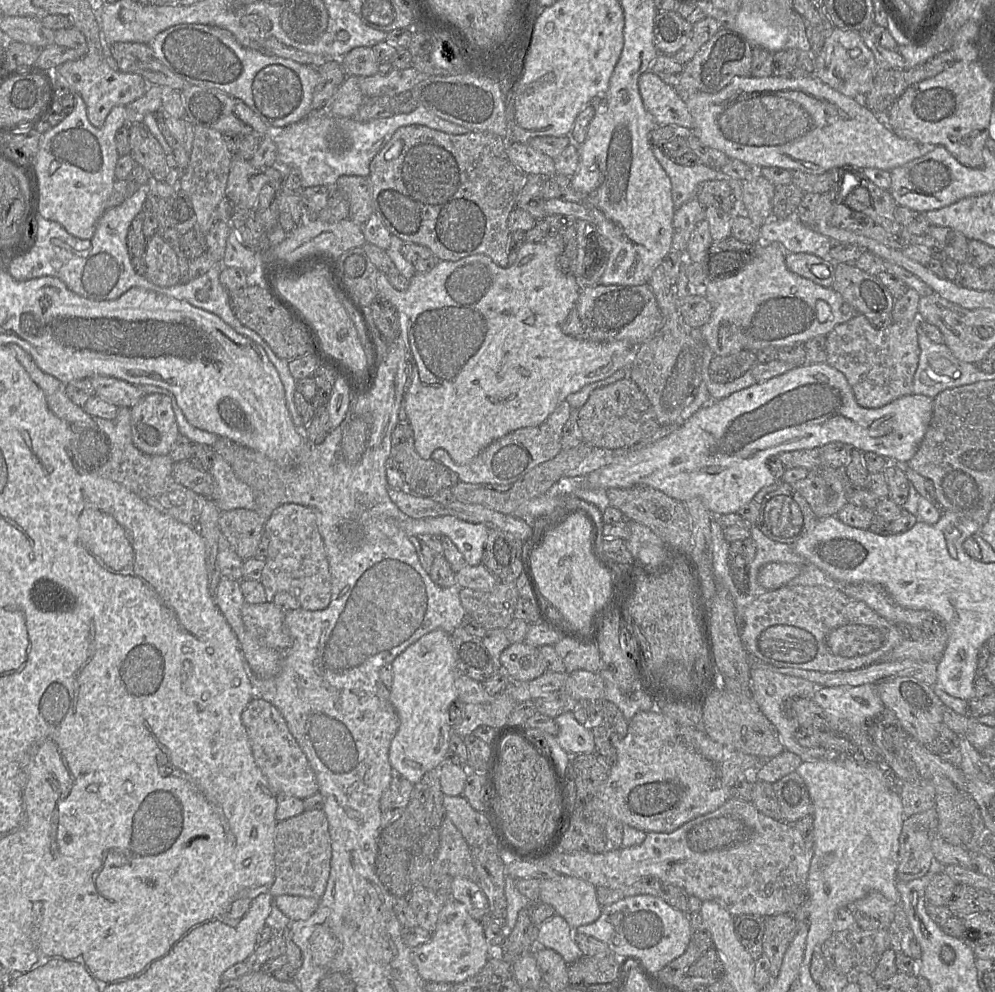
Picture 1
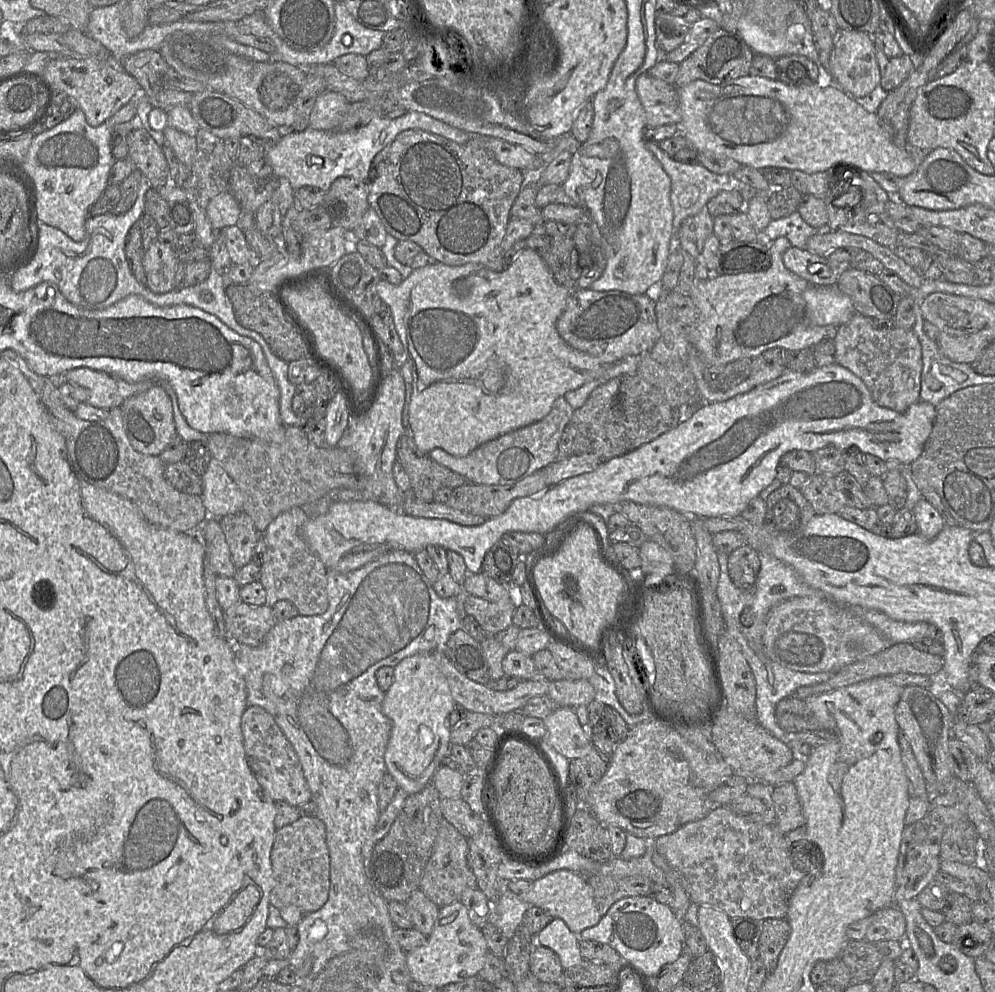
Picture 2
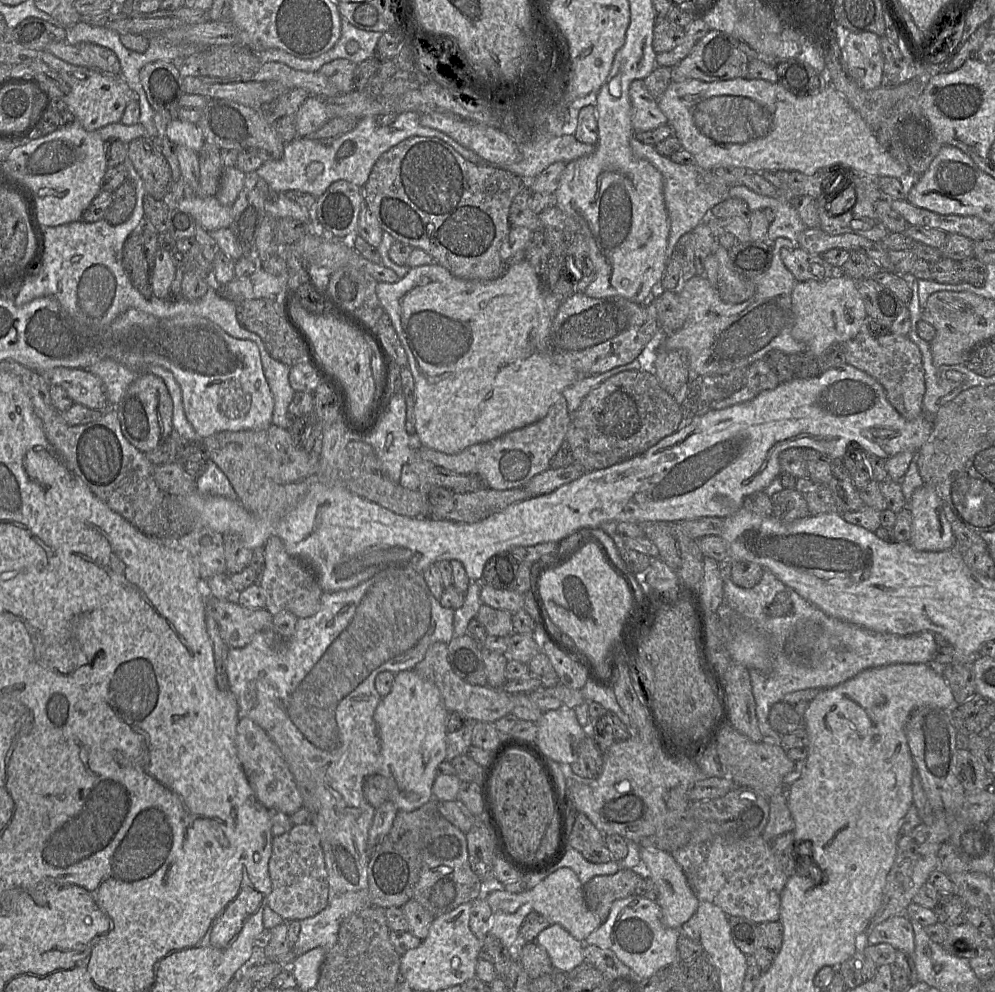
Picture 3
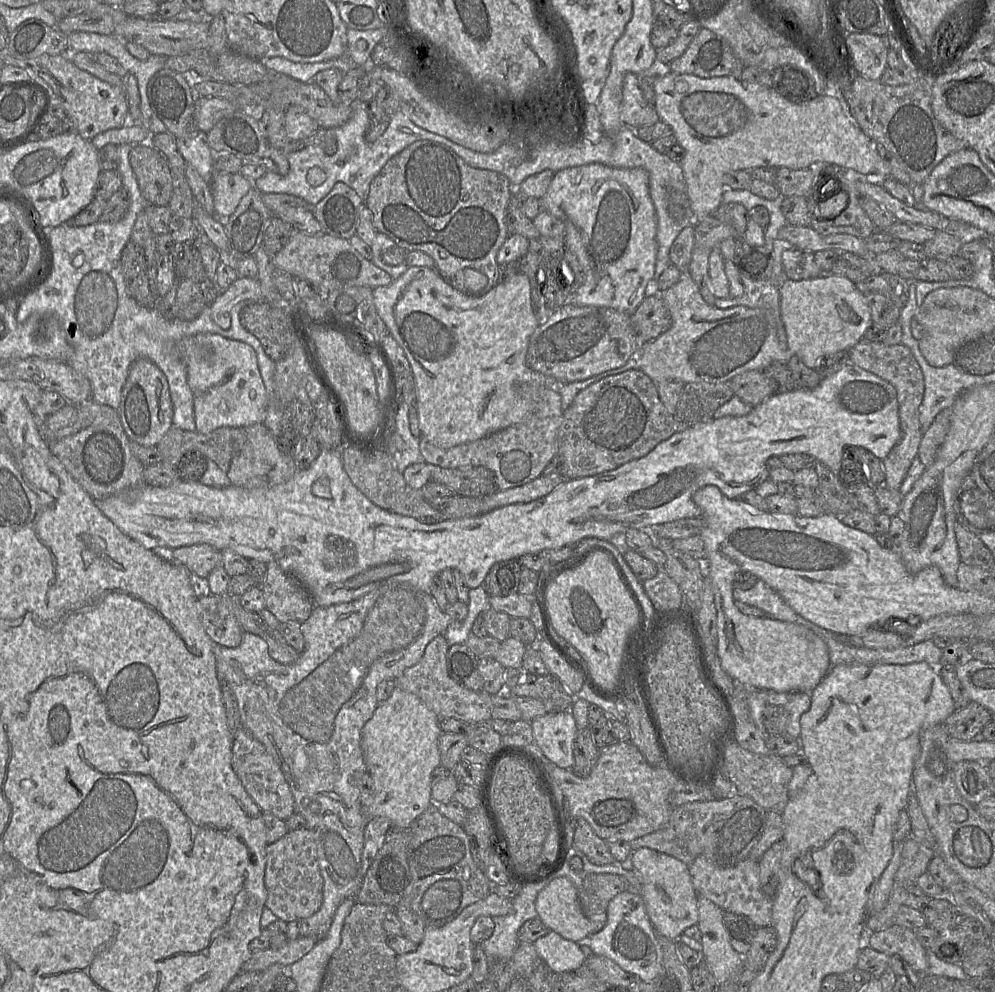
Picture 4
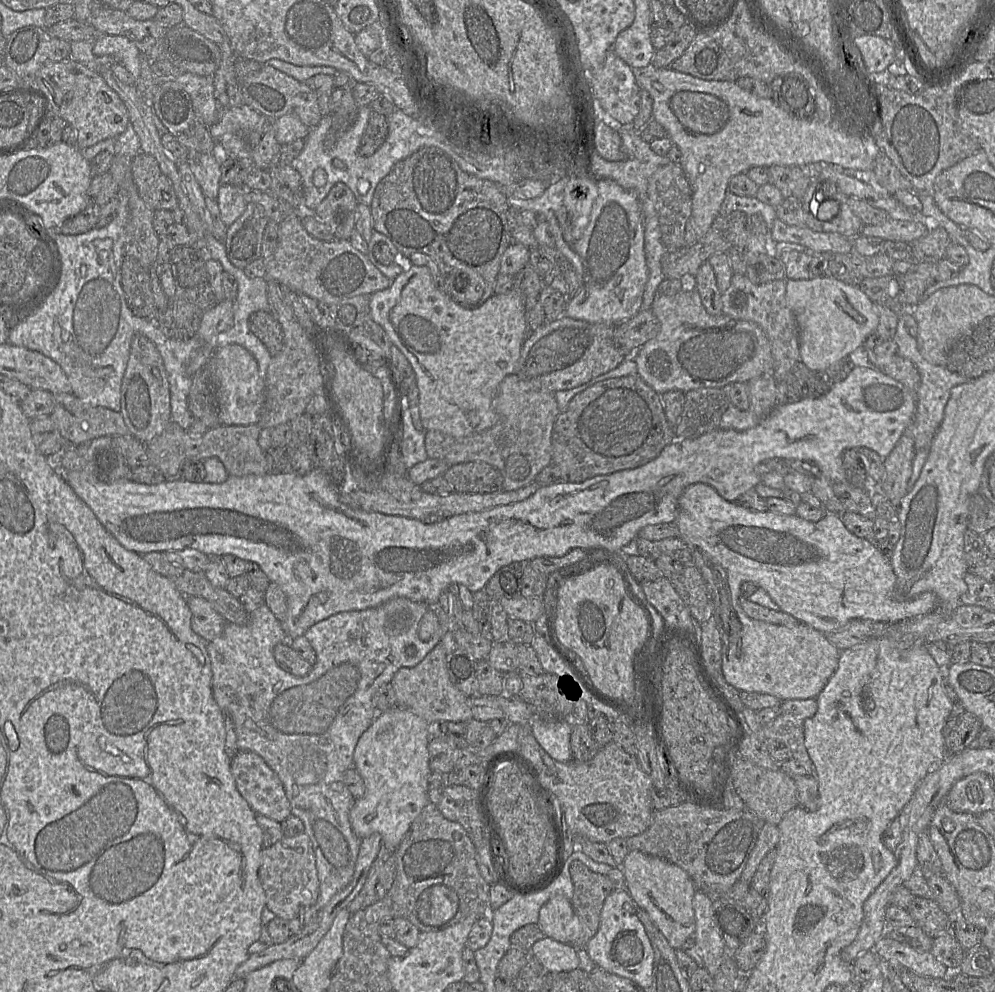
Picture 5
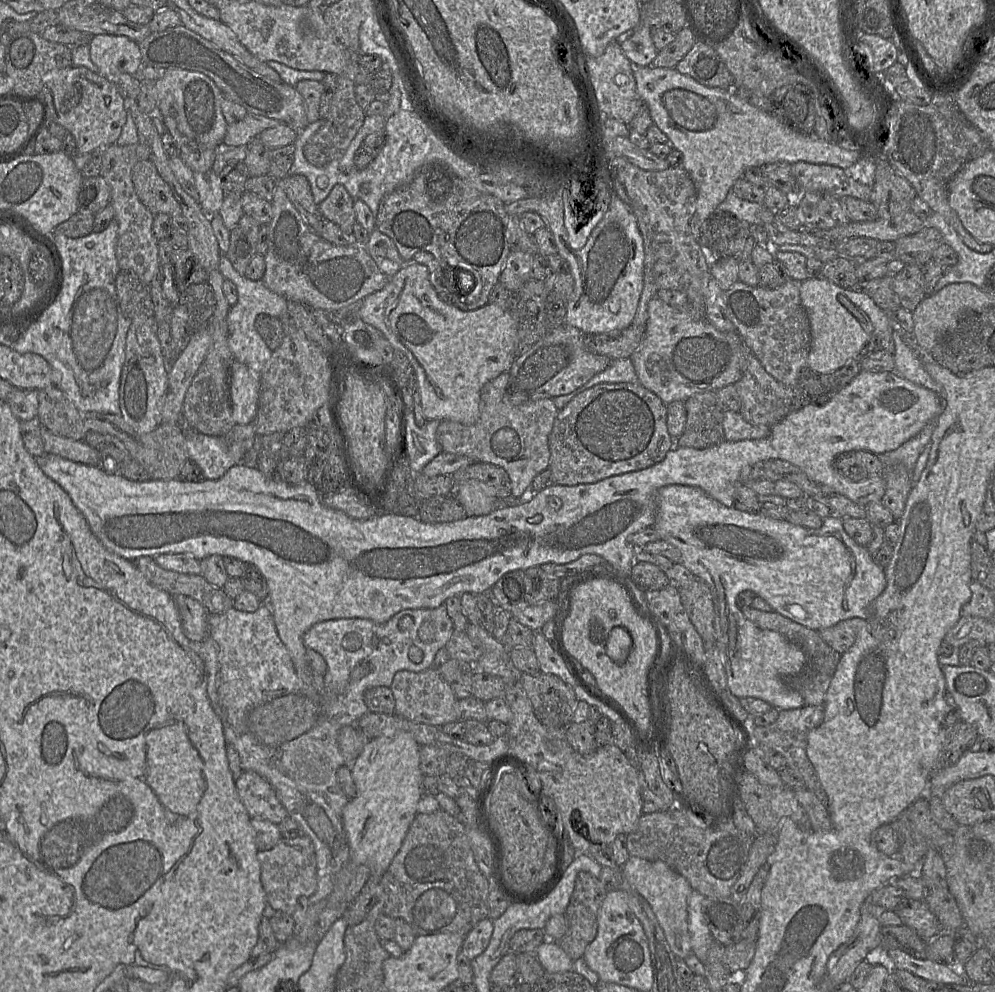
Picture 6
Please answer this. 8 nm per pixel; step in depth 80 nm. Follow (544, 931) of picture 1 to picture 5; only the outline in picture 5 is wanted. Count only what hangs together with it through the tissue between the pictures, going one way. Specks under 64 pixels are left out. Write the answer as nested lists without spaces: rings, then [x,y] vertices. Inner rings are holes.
[[[550,937],[535,942],[531,948],[535,957],[548,972],[568,972],[579,968],[578,949]]]

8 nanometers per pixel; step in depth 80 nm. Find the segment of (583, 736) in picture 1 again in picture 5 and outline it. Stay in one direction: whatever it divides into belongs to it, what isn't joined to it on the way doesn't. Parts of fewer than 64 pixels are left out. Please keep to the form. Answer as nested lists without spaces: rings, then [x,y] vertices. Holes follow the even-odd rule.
[[[533,718],[530,722],[530,727],[537,742],[551,758],[558,762],[572,760],[570,747],[571,719],[543,720]]]

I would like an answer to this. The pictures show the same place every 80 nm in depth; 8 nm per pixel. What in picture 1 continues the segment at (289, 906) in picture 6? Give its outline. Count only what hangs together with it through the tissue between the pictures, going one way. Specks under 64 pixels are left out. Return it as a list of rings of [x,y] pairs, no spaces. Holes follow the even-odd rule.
[[[322,809],[304,811],[300,815],[277,822],[274,831],[273,898],[281,895],[321,899],[330,873],[331,841],[328,820]]]

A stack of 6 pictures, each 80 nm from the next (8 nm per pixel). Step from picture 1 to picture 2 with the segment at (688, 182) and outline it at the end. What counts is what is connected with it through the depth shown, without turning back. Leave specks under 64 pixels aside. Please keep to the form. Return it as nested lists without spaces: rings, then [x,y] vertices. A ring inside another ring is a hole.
[[[645,142],[645,147],[656,157],[660,162],[665,172],[668,174],[671,180],[671,193],[670,200],[673,207],[674,219],[673,219],[673,235],[674,239],[677,231],[679,230],[682,222],[690,217],[700,213],[706,208],[707,203],[715,197],[718,193],[731,188],[736,188],[741,194],[743,201],[747,203],[753,198],[758,191],[743,183],[734,184],[733,176],[728,174],[715,174],[705,168],[703,165],[689,165],[675,161],[662,151],[658,144],[653,142]]]

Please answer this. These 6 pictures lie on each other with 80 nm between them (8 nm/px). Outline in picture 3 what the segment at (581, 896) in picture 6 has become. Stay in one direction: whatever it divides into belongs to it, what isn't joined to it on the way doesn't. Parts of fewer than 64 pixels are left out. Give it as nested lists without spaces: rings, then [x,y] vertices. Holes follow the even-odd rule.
[[[642,864],[641,869],[621,868],[619,871],[617,871],[615,874],[612,875],[599,875],[592,877],[583,885],[584,899],[587,907],[599,918],[601,923],[604,922],[609,915],[612,903],[618,899],[622,899],[627,896],[635,894],[635,889],[637,888],[637,886],[640,884],[640,882],[644,877],[645,873],[642,871]]]

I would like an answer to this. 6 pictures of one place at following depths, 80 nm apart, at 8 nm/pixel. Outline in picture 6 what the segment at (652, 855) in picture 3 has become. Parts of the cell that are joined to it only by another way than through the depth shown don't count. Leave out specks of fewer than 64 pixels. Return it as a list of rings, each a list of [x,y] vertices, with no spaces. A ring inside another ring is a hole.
[[[630,856],[620,870],[624,881],[651,906],[674,955],[677,959],[685,959],[692,953],[687,907],[688,898],[693,889],[689,882],[668,864],[660,860],[650,861]]]

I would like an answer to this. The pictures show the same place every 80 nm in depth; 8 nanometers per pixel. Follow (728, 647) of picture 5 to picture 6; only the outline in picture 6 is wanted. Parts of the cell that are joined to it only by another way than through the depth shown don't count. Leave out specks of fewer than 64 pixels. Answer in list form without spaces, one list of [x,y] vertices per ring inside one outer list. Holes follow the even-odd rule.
[[[676,484],[664,486],[658,491],[653,527],[660,540],[680,550],[682,565],[710,588],[714,601],[715,641],[725,668],[728,689],[738,698],[758,698],[780,711],[805,705],[802,696],[789,687],[788,680],[805,668],[806,655],[799,645],[782,634],[761,629],[748,620],[737,606],[739,593],[750,590],[763,598],[773,611],[820,631],[850,618],[869,618],[873,602],[887,585],[885,568],[877,565],[867,548],[858,545],[846,533],[843,520],[837,515],[824,519],[820,528],[809,529],[785,519],[774,519],[726,507],[700,488]]]

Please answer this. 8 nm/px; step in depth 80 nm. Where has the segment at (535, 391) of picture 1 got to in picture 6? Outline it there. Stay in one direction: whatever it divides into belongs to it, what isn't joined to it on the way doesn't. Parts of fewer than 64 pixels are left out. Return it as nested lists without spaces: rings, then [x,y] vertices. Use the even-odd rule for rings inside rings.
[[[418,263],[401,268],[388,279],[383,289],[362,301],[361,319],[380,330],[393,348],[401,351],[413,367],[426,421],[451,420],[465,425],[474,424],[480,415],[480,394],[483,386],[501,373],[509,372],[518,356],[518,327],[509,309],[487,304],[476,310],[461,311],[445,303],[431,283],[429,269]]]

